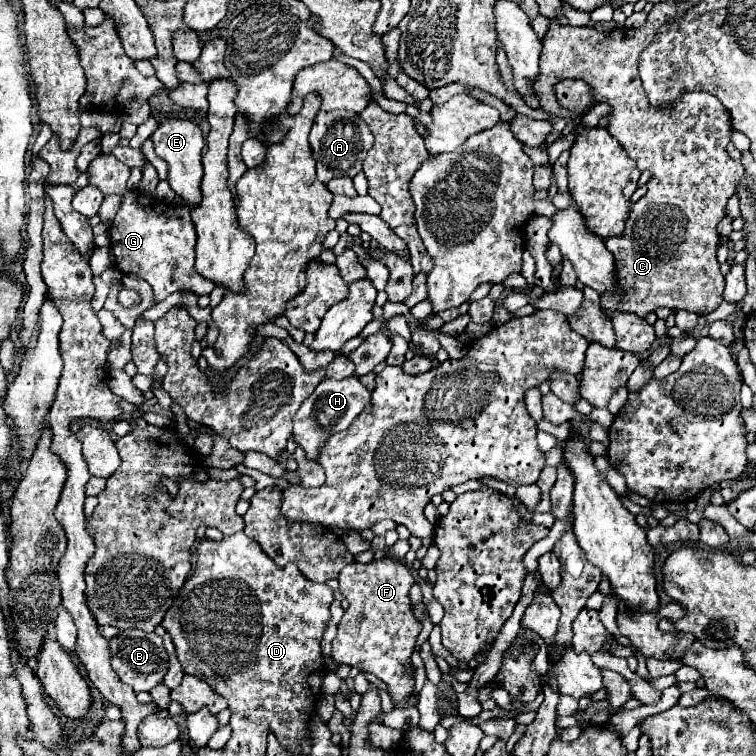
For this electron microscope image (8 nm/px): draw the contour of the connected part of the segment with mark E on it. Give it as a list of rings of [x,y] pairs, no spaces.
[[[167,119],[163,123],[159,123],[159,127],[155,129],[155,133],[151,135],[153,143],[155,143],[155,153],[167,163],[169,167],[169,185],[171,189],[189,205],[195,207],[201,203],[203,195],[201,195],[201,177],[203,177],[203,165],[201,165],[201,151],[205,147],[201,129],[187,119]]]

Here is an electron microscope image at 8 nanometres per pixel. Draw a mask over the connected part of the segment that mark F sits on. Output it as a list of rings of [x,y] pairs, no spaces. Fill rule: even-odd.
[[[391,557],[375,559],[367,565],[351,563],[339,575],[339,589],[349,601],[349,609],[338,624],[333,640],[333,659],[345,665],[357,665],[361,671],[377,675],[389,685],[391,703],[395,707],[407,707],[407,699],[413,693],[415,679],[407,675],[411,667],[411,653],[421,633],[421,623],[413,617],[409,587],[415,583],[411,569]]]

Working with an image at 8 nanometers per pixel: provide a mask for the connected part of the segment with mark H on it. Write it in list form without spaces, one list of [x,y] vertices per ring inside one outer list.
[[[347,377],[341,381],[325,379],[321,381],[315,391],[303,401],[299,411],[293,417],[293,441],[305,451],[305,457],[309,461],[315,461],[319,457],[321,447],[327,443],[327,439],[351,425],[351,421],[369,405],[371,393],[365,389],[365,385],[357,377]]]

